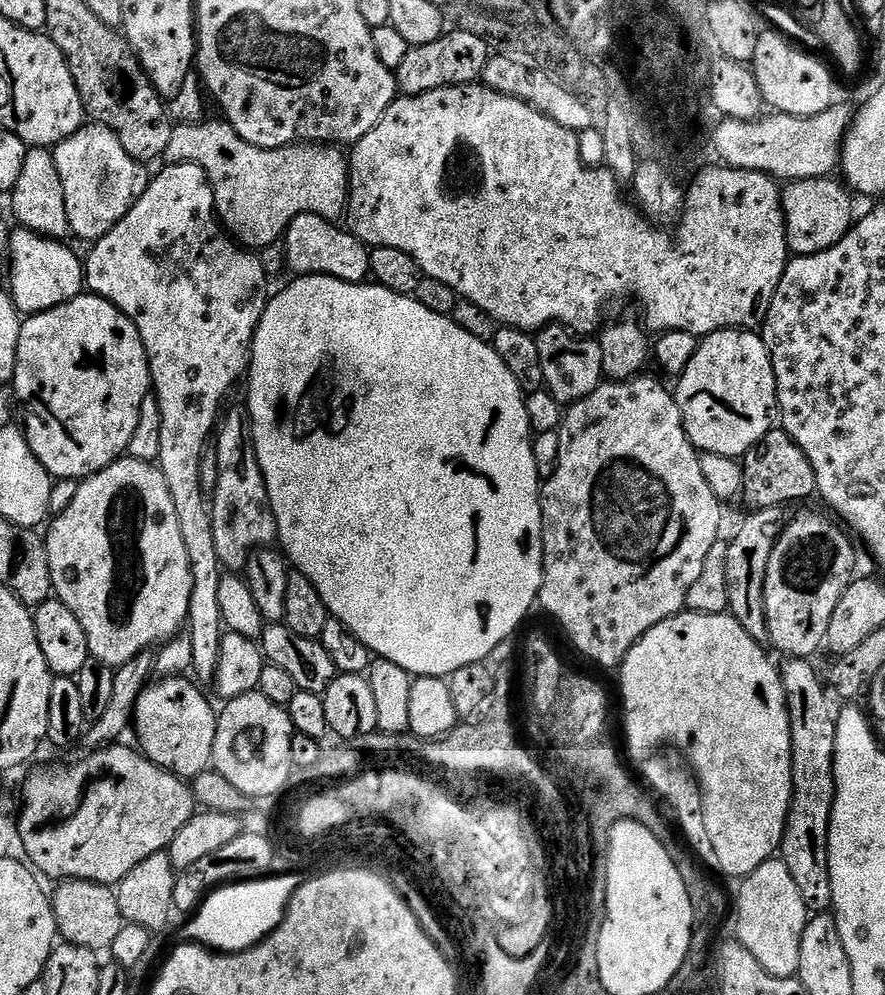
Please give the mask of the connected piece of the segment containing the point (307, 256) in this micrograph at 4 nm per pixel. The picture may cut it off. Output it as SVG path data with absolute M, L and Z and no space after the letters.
M306 214L294 218L282 237L288 264L301 276L332 276L351 284L363 284L370 276L369 245L363 244L347 227L324 220L321 216Z

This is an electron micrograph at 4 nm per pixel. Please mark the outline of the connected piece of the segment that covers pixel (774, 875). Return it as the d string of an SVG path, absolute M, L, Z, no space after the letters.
M773 858L745 877L741 884L736 938L768 973L784 979L795 977L800 969L802 934L810 913L790 870L786 869L783 860Z

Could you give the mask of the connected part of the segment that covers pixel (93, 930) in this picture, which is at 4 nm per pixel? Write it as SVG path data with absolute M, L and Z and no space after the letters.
M66 880L55 885L56 893L50 899L57 933L67 943L88 948L97 954L111 949L114 938L118 938L118 930L122 930L125 920L122 910L118 910L118 898L115 891L107 884L95 884L86 880Z

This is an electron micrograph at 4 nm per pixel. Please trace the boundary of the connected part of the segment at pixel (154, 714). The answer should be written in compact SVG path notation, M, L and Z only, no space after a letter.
M160 678L141 689L134 711L134 732L136 728L136 736L140 739L139 751L143 752L148 760L154 762L159 768L173 772L181 778L195 778L213 767L212 755L214 754L218 712L217 709L212 709L211 702L199 690L201 691L188 678Z

